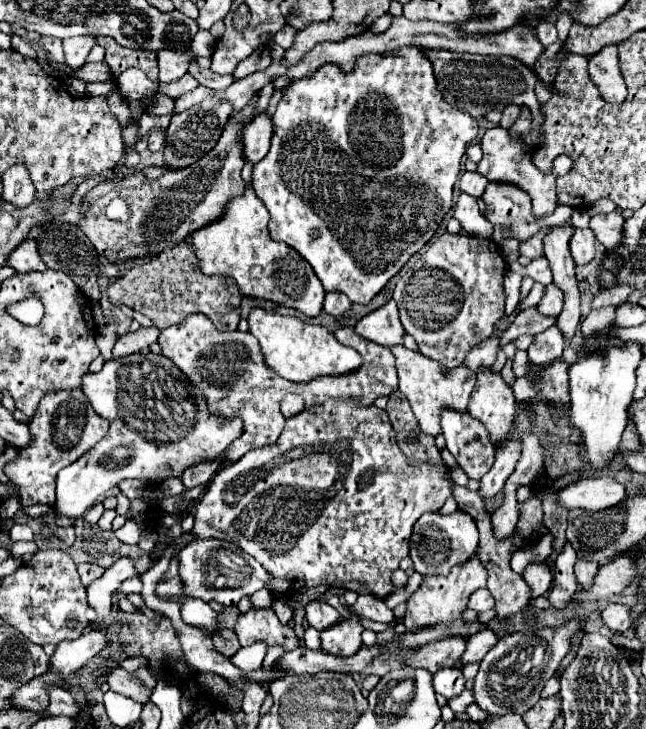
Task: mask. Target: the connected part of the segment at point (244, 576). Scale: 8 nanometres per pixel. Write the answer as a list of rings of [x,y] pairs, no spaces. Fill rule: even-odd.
[[[195,539],[179,551],[179,581],[183,595],[201,599],[205,603],[217,601],[221,605],[237,605],[243,597],[267,587],[273,579],[269,573],[235,543],[219,539]]]

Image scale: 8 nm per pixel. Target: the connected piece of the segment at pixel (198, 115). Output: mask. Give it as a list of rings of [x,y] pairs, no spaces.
[[[205,97],[199,105],[175,115],[171,119],[171,125],[167,127],[167,145],[165,145],[165,163],[169,167],[187,167],[193,165],[195,161],[199,161],[205,153],[209,153],[215,143],[221,137],[221,131],[225,129],[229,117],[233,113],[233,105],[229,105],[229,101],[221,101],[217,97]]]

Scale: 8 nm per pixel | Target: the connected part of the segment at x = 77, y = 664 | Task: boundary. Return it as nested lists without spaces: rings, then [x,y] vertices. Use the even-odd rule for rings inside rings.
[[[91,631],[87,635],[81,635],[75,641],[59,643],[55,655],[51,657],[51,671],[57,671],[63,679],[67,675],[73,675],[89,659],[93,659],[97,653],[101,653],[101,649],[105,649],[105,645],[109,641],[111,641],[111,637],[107,633]]]

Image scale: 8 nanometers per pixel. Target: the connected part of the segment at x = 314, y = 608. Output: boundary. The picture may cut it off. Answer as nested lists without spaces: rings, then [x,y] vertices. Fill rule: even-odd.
[[[309,603],[305,607],[307,611],[307,621],[311,627],[315,627],[317,631],[325,631],[329,629],[331,625],[337,625],[337,621],[341,621],[341,615],[337,609],[333,609],[331,605],[327,603]]]

